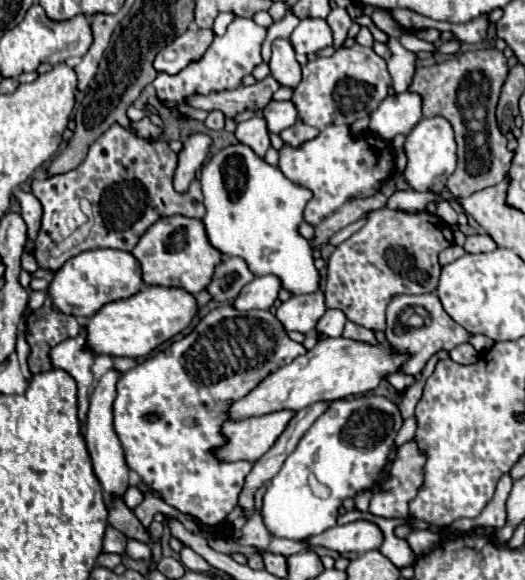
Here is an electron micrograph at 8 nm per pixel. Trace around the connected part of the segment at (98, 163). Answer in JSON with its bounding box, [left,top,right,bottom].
[32,124,204,272]

